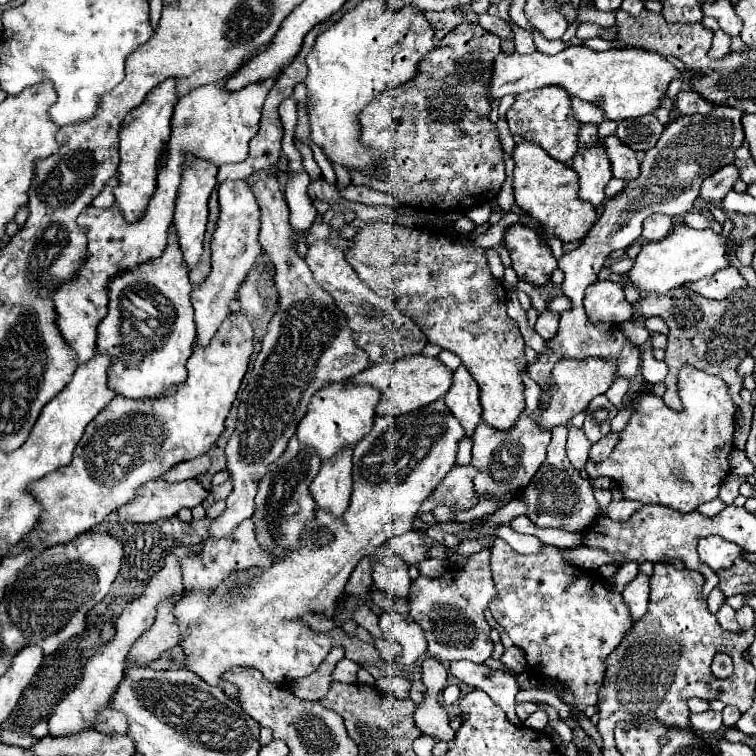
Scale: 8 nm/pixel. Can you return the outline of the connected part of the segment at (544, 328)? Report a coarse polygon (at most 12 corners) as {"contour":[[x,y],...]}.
{"contour":[[546,310],[538,316],[536,332],[550,340],[558,332],[560,314]]}

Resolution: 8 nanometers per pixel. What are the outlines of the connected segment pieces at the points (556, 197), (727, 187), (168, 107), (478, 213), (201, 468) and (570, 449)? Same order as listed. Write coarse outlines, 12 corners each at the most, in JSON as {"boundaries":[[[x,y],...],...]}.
{"boundaries":[[[536,142],[514,152],[514,200],[562,242],[596,222],[578,174]],[[736,164],[704,180],[700,198],[720,204],[740,178]],[[172,78],[120,126],[114,188],[126,222],[142,218],[178,102]],[[488,204],[468,210],[468,218],[482,226],[490,220]],[[206,454],[180,462],[160,478],[180,482],[198,478],[210,466]],[[568,426],[566,452],[576,470],[584,470],[592,442],[582,428]]]}

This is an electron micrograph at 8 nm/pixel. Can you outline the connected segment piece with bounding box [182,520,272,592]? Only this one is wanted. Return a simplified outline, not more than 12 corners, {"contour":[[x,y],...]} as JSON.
{"contour":[[254,522],[182,560],[184,590],[212,592],[236,570],[270,566]]}

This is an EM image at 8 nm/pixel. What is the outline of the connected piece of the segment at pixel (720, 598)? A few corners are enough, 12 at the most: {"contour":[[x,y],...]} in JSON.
{"contour":[[717,587],[707,599],[708,609],[716,614],[726,597]]}

